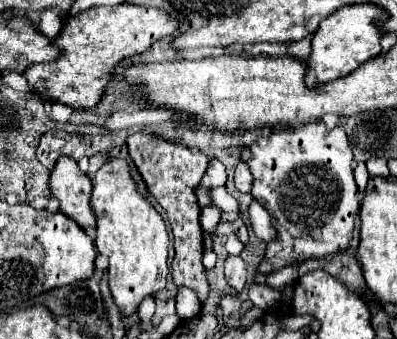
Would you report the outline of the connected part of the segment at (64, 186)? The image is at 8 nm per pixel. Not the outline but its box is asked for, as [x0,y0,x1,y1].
[51,157,97,229]

